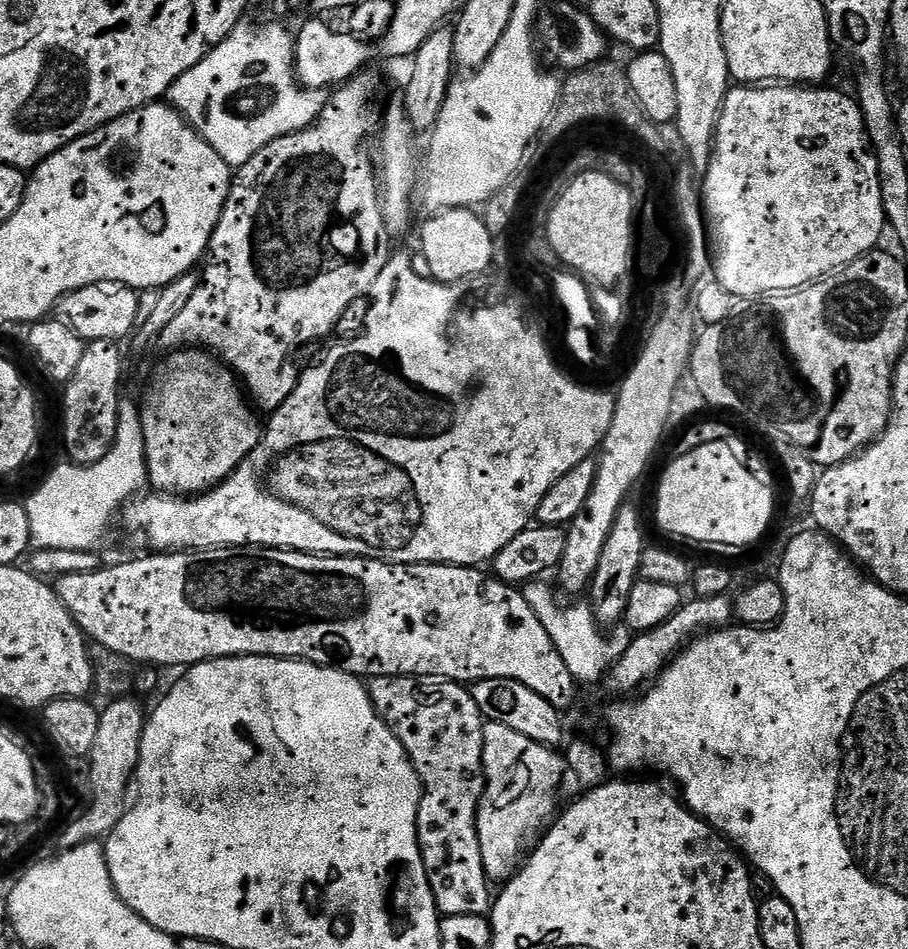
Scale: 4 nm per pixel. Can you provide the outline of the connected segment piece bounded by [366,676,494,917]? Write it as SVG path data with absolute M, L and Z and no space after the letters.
M374 676L366 684L376 713L402 742L406 754L412 759L420 776L422 795L416 833L420 835L420 853L434 894L436 910L441 917L454 914L488 916L494 903L490 881L482 866L482 846L478 846L476 815L484 796L484 715L478 710L471 691L465 685L439 678L418 676Z

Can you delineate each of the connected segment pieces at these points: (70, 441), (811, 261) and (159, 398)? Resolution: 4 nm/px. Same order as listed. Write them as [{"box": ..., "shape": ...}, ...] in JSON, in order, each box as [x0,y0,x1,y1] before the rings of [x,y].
[{"box":[63,340,124,464],"shape":[[[89,340],[85,343],[82,363],[74,370],[74,378],[63,385],[64,448],[73,464],[93,464],[112,448],[118,426],[118,406],[122,399],[120,375],[124,372],[121,345],[115,340]]]},{"box":[702,86,886,298],"shape":[[[732,86],[729,87],[724,105],[720,111],[720,120],[716,124],[716,141],[712,143],[712,158],[708,162],[708,169],[702,174],[702,213],[703,223],[706,225],[706,236],[708,232],[707,243],[710,245],[710,272],[717,282],[726,286],[734,298],[751,298],[753,296],[767,296],[774,292],[794,292],[797,288],[802,288],[806,284],[814,284],[818,280],[823,280],[826,276],[831,276],[833,272],[839,272],[844,265],[854,262],[860,256],[865,256],[867,252],[873,251],[876,244],[886,232],[886,221],[884,218],[884,207],[882,206],[882,190],[880,189],[880,179],[878,178],[878,162],[872,152],[872,143],[868,140],[868,131],[864,125],[864,115],[860,109],[859,103],[851,95],[844,92],[835,92],[828,86]]]},{"box":[140,350,262,498],"shape":[[[176,350],[169,356],[172,357],[162,361],[160,369],[153,374],[152,385],[140,404],[148,484],[160,494],[191,498],[221,484],[255,450],[262,424],[256,421],[253,405],[246,399],[236,373],[223,360],[207,350]]]}]

